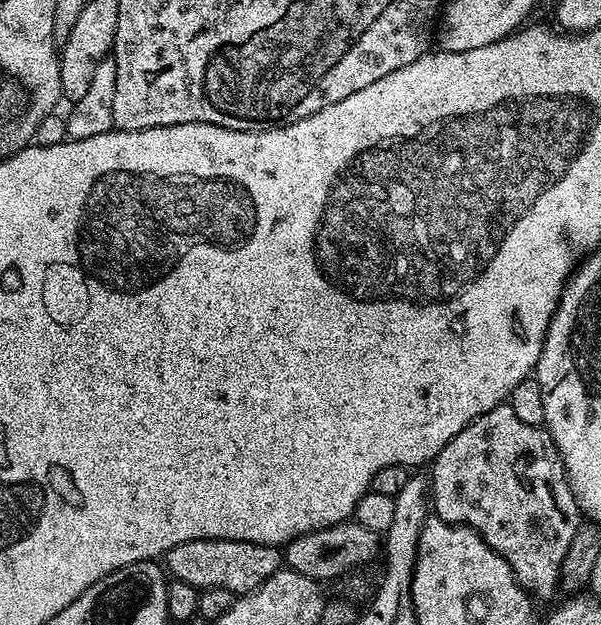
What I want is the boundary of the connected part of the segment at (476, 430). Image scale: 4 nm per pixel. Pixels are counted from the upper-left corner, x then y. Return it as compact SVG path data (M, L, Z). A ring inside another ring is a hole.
M509 405L477 417L430 464L429 499L434 514L446 523L472 527L513 569L515 579L532 597L547 599L560 590L559 574L581 522L579 501L571 491L567 470L546 426L525 425Z

